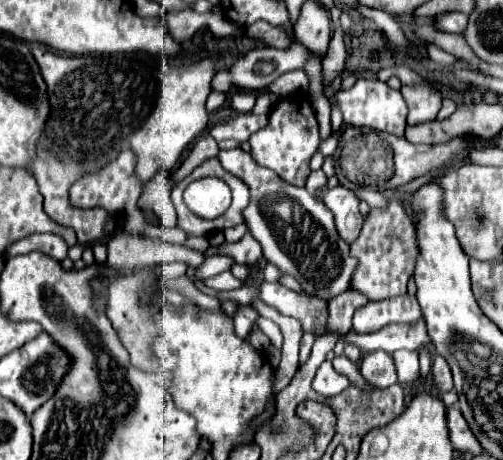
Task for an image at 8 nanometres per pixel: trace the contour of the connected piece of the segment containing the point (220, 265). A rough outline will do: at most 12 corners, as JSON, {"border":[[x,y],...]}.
{"border":[[227,256],[207,257],[196,268],[199,281],[231,270],[234,260]]}

